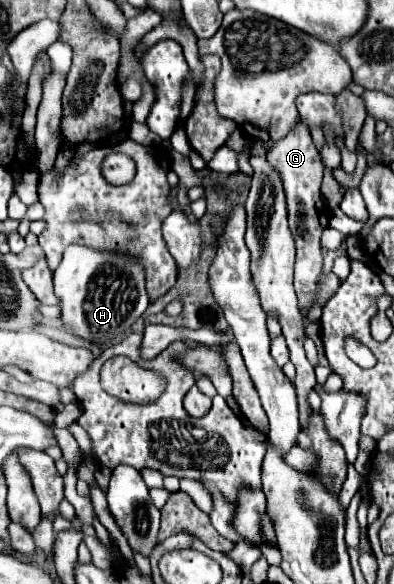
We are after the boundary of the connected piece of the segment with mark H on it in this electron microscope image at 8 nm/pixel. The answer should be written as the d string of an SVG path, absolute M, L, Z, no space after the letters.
M69 246L63 254L61 266L53 274L53 284L61 304L63 326L71 334L101 346L105 342L121 340L149 306L145 270L135 258L127 254Z

